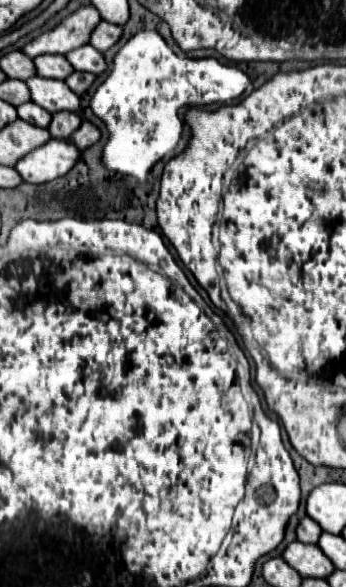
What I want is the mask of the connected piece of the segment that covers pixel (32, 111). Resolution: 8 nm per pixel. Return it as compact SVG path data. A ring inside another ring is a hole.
M25 102L25 104L17 106L17 114L25 122L31 122L31 124L37 124L43 128L47 128L51 122L51 114L47 110L43 110L41 106L37 106L35 102Z

